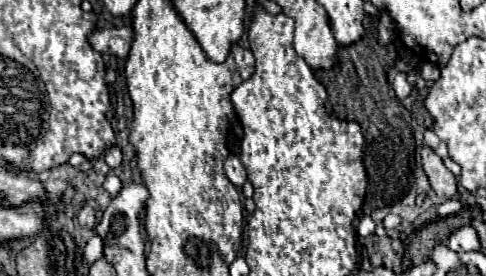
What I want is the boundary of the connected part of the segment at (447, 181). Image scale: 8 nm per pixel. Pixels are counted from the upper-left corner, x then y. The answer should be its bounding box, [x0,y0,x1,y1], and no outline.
[422,147,458,199]

